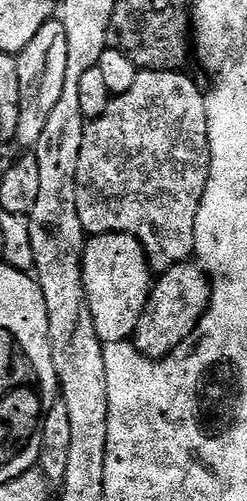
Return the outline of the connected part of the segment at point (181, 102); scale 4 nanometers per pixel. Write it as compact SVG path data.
M140 70L134 78L130 90L113 95L104 108L104 113L89 119L84 125L82 150L78 154L78 170L76 171L76 205L78 218L82 222L85 233L101 236L107 232L125 232L136 236L148 255L148 267L153 273L165 272L175 264L183 264L193 259L196 247L194 246L194 222L198 218L198 206L204 197L206 182L210 174L210 142L208 141L208 101L205 93L185 73L180 70L161 72L159 70Z

